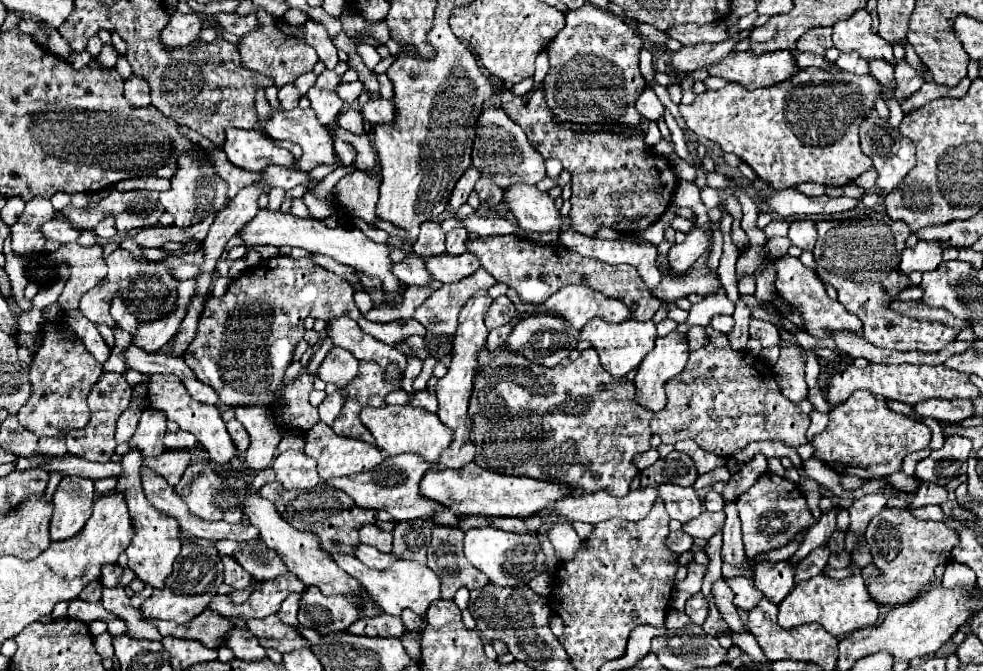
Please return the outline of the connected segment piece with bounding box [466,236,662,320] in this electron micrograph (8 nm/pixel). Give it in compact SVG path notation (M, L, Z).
M480 236L476 240L466 240L468 250L478 256L482 266L498 280L514 288L522 302L526 304L544 304L554 292L568 284L582 284L588 288L594 288L598 292L604 292L606 296L614 296L622 300L630 310L632 318L636 320L652 320L652 316L660 308L660 300L650 296L650 290L646 284L642 284L642 278L638 276L636 268L630 264L622 264L622 268L614 268L610 264L602 264L594 258L578 256L576 252L570 252L568 248L562 248L562 244L536 244L530 240L524 240L520 236Z

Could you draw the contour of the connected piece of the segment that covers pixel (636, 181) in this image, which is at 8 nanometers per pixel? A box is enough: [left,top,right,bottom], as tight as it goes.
[502,88,676,236]

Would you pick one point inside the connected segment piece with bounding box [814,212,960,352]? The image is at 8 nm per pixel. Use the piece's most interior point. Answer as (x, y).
(860, 258)

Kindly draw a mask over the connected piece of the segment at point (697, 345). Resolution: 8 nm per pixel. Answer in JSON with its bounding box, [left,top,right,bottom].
[688,326,708,351]

